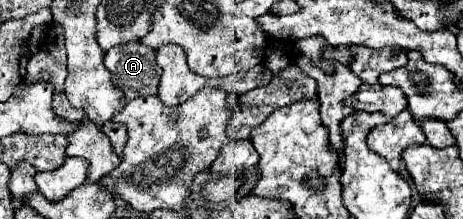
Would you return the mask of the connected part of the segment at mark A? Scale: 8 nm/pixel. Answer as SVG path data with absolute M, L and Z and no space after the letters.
M139 40L109 48L105 68L113 74L113 84L121 88L129 100L151 96L159 90L161 68L155 62L155 50Z

